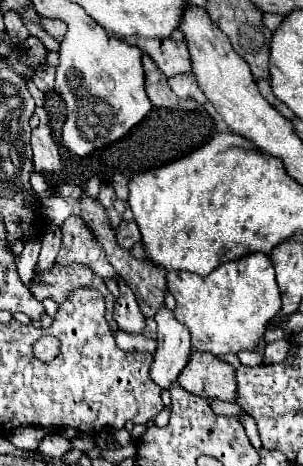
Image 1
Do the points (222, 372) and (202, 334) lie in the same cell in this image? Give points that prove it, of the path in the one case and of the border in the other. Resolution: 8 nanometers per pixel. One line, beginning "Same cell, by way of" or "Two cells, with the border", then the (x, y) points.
Two cells, with the border (192, 350), (206, 352), (206, 354), (213, 354), (217, 357), (220, 357)

